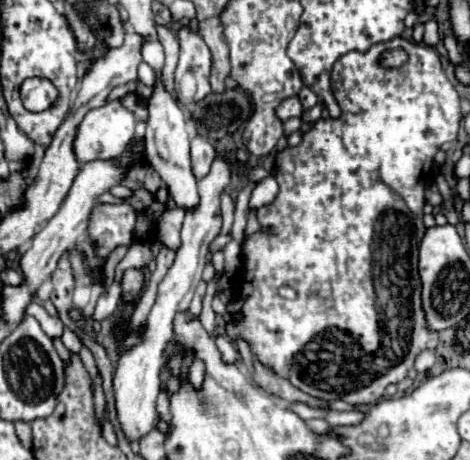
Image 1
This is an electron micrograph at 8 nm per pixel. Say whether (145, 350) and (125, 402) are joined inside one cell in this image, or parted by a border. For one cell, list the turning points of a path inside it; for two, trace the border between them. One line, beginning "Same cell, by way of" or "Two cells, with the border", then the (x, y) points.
Same cell, by way of (130, 369)

